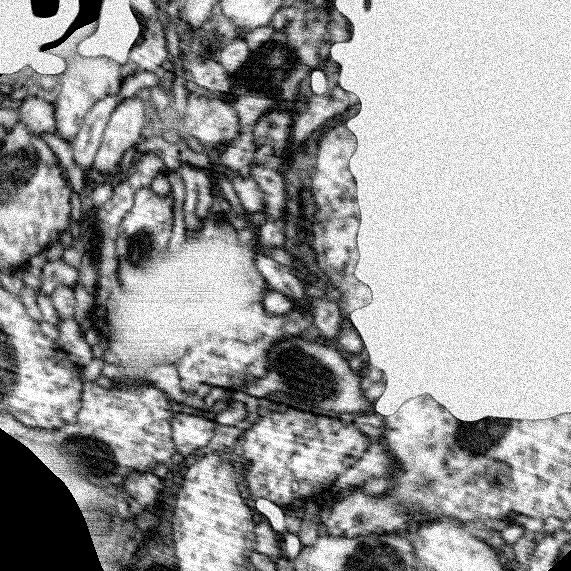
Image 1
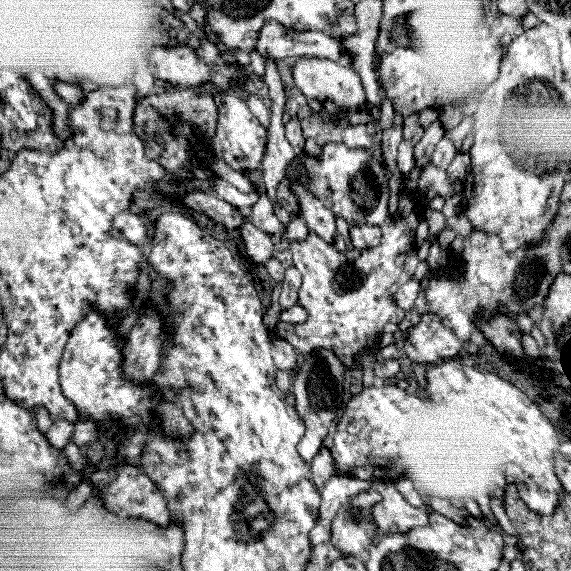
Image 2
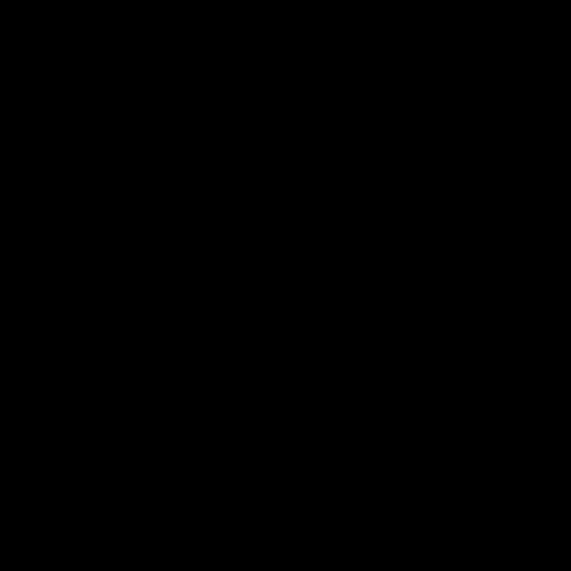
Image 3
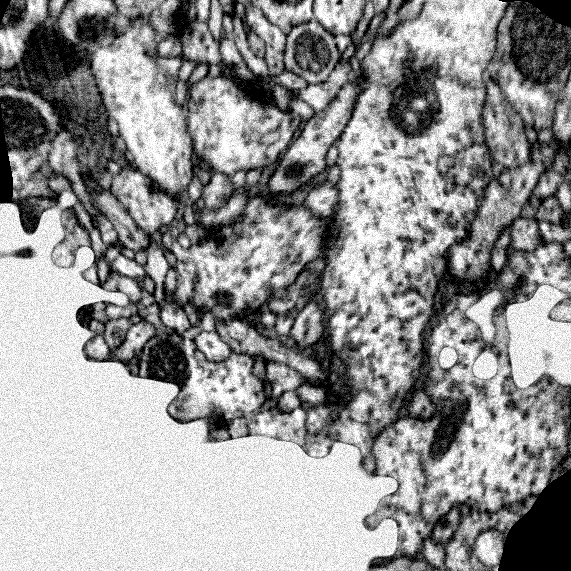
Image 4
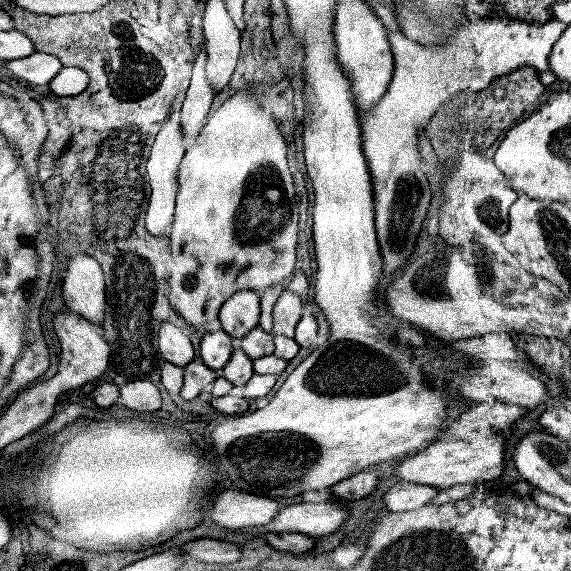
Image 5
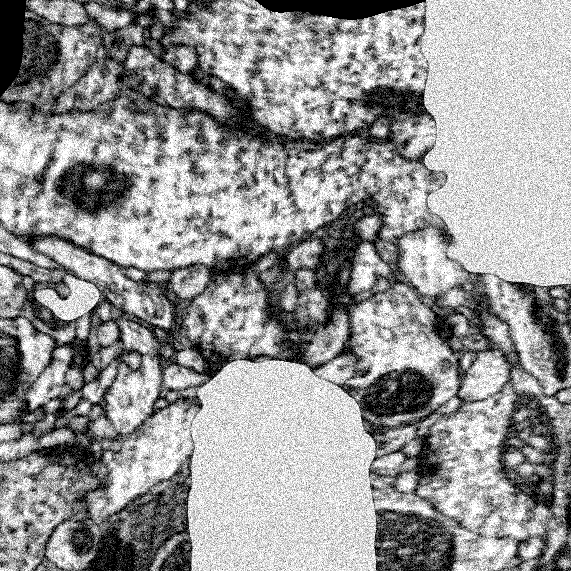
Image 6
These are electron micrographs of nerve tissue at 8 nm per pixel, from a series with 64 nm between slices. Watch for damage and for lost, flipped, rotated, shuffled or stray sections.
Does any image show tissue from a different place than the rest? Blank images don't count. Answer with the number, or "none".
5

